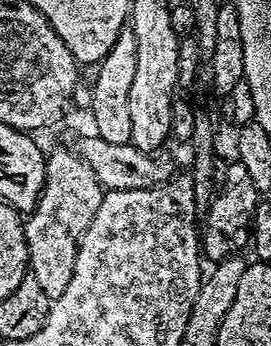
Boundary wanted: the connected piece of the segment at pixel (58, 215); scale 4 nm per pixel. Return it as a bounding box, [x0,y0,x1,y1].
[24,149,106,301]

